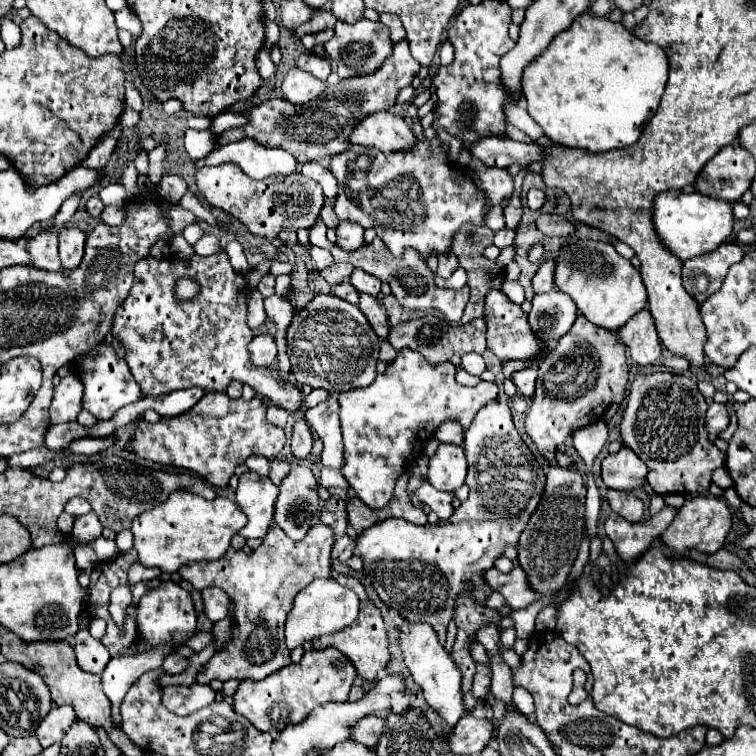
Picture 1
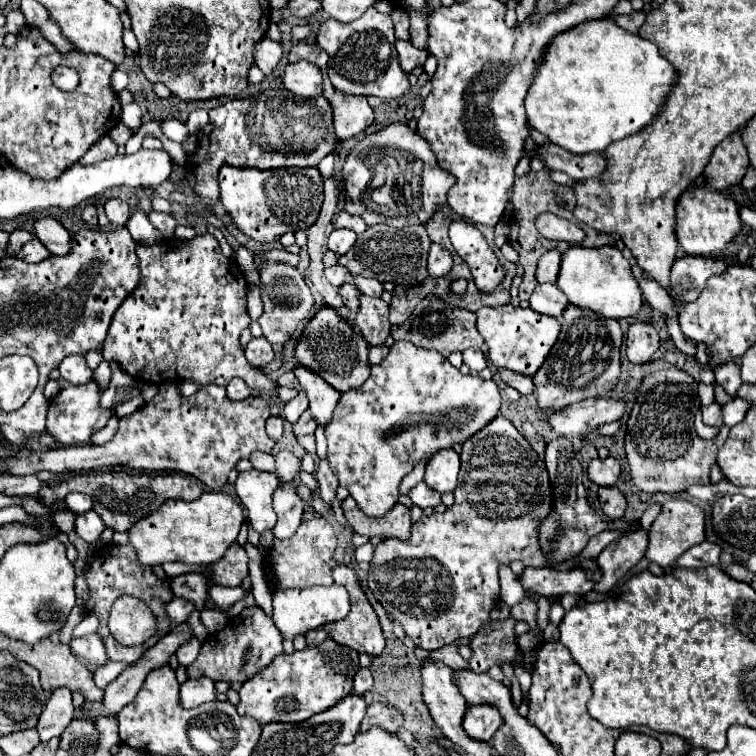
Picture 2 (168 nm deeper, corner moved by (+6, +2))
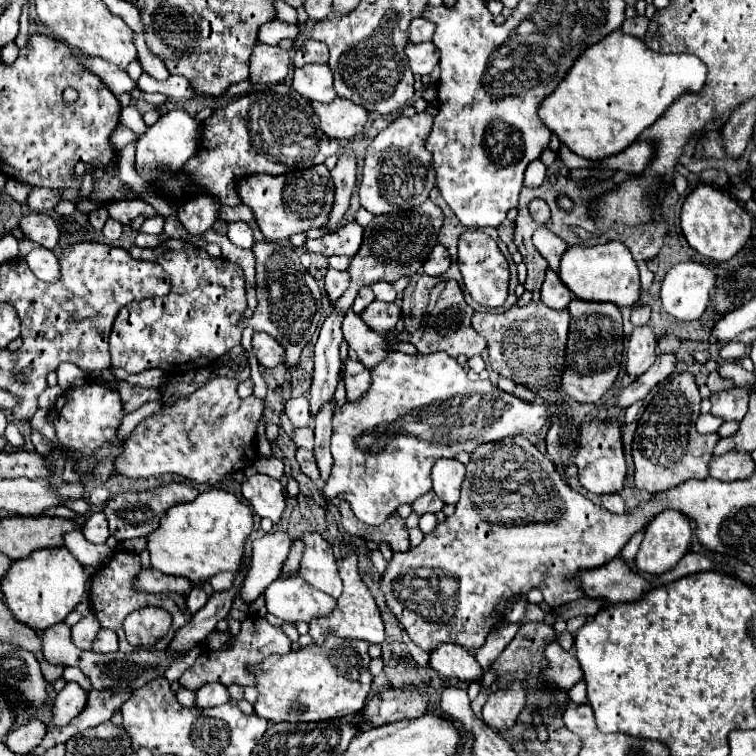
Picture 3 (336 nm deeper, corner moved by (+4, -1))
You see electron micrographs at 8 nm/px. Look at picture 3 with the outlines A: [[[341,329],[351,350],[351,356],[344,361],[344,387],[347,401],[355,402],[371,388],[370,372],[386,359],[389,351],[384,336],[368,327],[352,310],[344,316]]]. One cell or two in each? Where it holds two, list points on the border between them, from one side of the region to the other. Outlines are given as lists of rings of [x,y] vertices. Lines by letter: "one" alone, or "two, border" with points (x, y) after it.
A: two, border (351, 355), (361, 363), (370, 371)

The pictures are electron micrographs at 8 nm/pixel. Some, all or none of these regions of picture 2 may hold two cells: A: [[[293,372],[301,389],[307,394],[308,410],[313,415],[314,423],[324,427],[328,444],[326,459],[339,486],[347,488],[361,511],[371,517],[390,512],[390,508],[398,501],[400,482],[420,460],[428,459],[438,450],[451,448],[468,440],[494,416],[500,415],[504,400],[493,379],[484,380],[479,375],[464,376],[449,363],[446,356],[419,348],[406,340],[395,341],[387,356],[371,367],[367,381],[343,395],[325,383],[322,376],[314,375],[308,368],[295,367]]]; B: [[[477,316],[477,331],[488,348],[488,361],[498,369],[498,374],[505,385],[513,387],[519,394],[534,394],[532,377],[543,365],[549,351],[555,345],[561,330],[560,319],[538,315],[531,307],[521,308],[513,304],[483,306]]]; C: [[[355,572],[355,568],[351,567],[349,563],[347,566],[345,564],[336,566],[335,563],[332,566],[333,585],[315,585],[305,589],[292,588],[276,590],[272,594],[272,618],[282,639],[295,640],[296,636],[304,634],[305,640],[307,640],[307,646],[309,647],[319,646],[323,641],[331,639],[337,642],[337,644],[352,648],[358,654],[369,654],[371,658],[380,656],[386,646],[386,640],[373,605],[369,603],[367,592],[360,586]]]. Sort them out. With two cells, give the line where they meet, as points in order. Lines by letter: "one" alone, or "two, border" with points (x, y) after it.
A: two, border (342, 395), (334, 407), (332, 418), (324, 427)
B: two, border (498, 369), (504, 367), (528, 374), (531, 377)
C: two, border (334, 583), (340, 584), (348, 593), (348, 614), (336, 622), (315, 627), (304, 634)

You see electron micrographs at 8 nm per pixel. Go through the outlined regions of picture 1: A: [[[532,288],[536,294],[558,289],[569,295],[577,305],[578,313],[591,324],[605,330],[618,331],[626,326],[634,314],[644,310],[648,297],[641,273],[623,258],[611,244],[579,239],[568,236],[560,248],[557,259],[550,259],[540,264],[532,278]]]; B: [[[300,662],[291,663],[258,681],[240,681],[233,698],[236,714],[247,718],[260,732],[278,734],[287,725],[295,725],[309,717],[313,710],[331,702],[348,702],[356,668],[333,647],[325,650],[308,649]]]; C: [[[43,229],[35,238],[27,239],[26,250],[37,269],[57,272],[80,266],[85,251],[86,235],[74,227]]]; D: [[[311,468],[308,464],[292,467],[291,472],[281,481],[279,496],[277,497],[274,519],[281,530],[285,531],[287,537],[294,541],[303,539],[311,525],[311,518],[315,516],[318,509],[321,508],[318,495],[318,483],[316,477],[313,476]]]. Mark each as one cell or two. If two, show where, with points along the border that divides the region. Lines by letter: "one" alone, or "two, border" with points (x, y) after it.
A: two, border (556, 259), (553, 275), (555, 287)
B: one
C: two, border (57, 229), (57, 251), (63, 269)
D: one

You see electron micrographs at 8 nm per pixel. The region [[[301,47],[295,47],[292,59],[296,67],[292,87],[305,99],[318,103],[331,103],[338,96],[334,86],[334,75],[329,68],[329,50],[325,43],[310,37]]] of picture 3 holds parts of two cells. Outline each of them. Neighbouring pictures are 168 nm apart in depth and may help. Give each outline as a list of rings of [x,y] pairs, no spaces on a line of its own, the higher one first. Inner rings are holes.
[[[310,37],[306,40],[301,47],[295,47],[293,66],[298,68],[309,64],[328,64],[330,54],[327,45]]]
[[[309,64],[294,70],[292,87],[305,99],[327,104],[338,96],[329,64]]]

